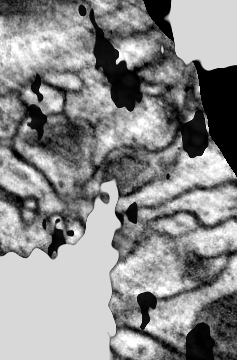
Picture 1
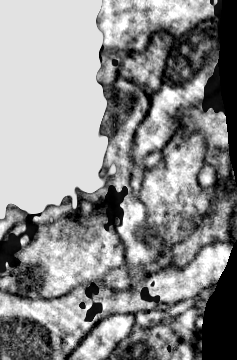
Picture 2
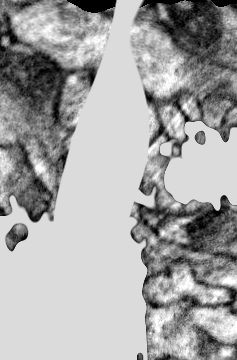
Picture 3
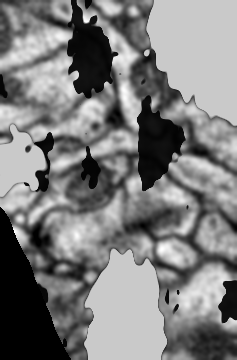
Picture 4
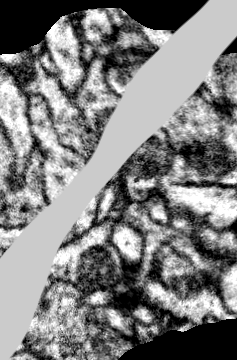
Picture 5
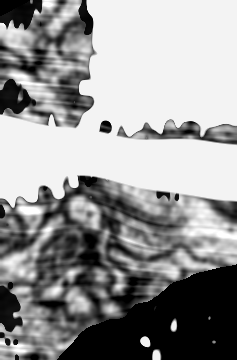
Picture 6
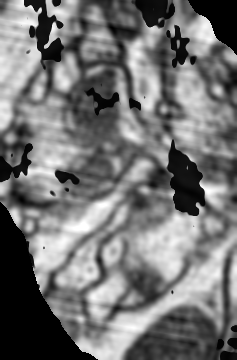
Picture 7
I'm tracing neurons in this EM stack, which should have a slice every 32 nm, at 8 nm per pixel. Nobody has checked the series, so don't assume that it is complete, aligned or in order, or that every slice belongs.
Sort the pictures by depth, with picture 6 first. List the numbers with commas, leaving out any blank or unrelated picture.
6, 5, 3, 4, 1, 7, 2

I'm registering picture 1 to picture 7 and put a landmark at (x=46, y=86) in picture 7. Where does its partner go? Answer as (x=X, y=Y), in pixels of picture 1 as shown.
(x=66, y=88)

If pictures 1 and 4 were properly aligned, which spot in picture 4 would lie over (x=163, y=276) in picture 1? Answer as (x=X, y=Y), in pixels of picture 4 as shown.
(x=45, y=81)

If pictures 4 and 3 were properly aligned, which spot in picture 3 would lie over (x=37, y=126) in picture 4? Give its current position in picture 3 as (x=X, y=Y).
(x=205, y=303)

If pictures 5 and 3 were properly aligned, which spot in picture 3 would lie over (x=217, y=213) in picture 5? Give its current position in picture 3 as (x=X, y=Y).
(x=156, y=163)

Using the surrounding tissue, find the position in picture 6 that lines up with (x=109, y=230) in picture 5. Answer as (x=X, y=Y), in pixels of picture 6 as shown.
(x=67, y=210)

